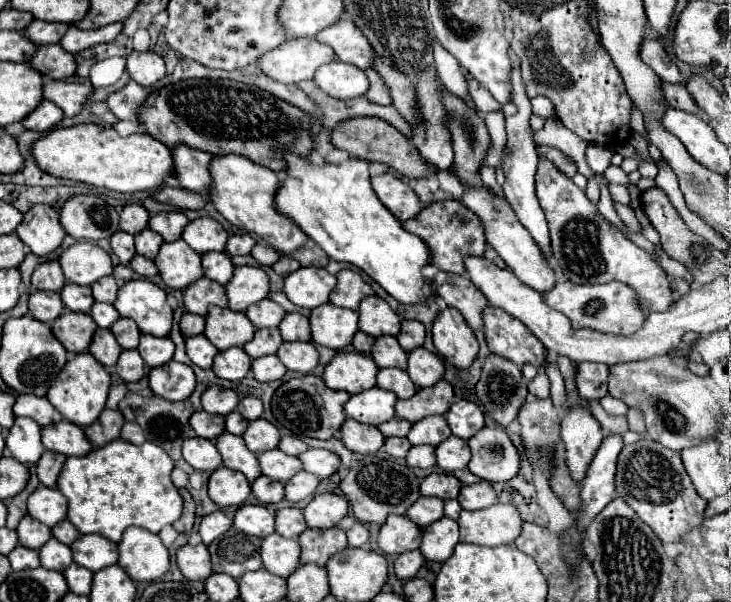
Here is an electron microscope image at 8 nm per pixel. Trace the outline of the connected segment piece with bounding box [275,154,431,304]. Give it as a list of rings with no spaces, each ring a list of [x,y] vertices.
[[[285,154],[287,158],[287,178],[283,178],[281,188],[277,192],[277,210],[283,212],[285,216],[293,218],[295,224],[311,238],[315,240],[329,258],[337,262],[349,262],[363,272],[367,272],[387,294],[391,294],[397,302],[401,304],[423,304],[427,302],[427,280],[423,276],[423,268],[431,264],[431,252],[427,244],[419,236],[413,236],[411,232],[405,232],[401,228],[401,222],[381,204],[377,194],[371,188],[369,182],[369,166],[371,162],[363,160],[351,160],[345,164],[323,164],[315,166],[309,160],[295,156],[295,154]]]

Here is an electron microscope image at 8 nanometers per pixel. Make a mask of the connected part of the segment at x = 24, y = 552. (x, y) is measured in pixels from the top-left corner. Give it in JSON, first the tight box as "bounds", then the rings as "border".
{"bounds":[7,544,39,570],"border":[[[21,544],[15,546],[15,550],[7,558],[9,558],[13,570],[27,570],[27,568],[37,568],[39,566],[39,554],[35,550],[23,548]]]}

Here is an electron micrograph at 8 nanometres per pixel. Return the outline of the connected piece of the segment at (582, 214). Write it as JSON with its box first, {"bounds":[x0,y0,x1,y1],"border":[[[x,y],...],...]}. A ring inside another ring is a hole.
{"bounds":[535,158,675,312],"border":[[[539,158],[537,174],[535,174],[535,188],[539,204],[545,212],[545,218],[549,222],[549,234],[551,234],[551,252],[563,274],[575,282],[575,284],[603,284],[603,282],[623,282],[631,286],[639,302],[651,310],[651,312],[663,312],[671,308],[671,302],[675,302],[671,282],[667,272],[659,266],[657,260],[653,260],[643,248],[633,244],[625,234],[615,228],[609,220],[605,220],[597,206],[591,204],[585,196],[585,192],[575,186],[575,182],[569,176],[559,174],[555,170],[553,162],[547,162],[547,158]]]}

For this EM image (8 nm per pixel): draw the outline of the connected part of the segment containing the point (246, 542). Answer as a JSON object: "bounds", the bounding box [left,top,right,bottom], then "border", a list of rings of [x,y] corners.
{"bounds":[209,528,261,580],"border":[[[235,528],[227,530],[209,544],[213,572],[225,572],[231,578],[239,580],[251,568],[261,568],[259,548],[261,548],[259,538],[245,536]]]}

